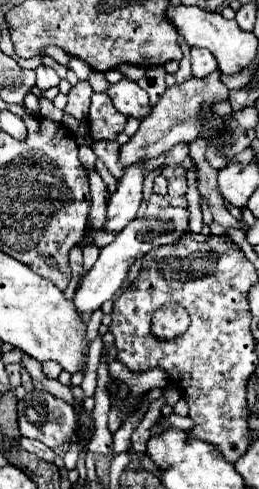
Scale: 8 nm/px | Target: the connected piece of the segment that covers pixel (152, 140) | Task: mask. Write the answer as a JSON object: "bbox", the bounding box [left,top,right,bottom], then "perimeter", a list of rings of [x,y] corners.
{"bbox":[119,70,229,166],"perimeter":[[[215,70],[207,78],[193,78],[191,76],[187,82],[167,88],[165,94],[161,96],[159,104],[153,108],[153,112],[141,122],[137,134],[125,146],[121,146],[121,154],[119,154],[121,164],[131,166],[133,162],[139,162],[139,158],[151,160],[179,142],[195,140],[201,132],[203,108],[223,102],[223,100],[227,100],[227,96],[229,96],[229,88],[221,82],[221,70]]]}

